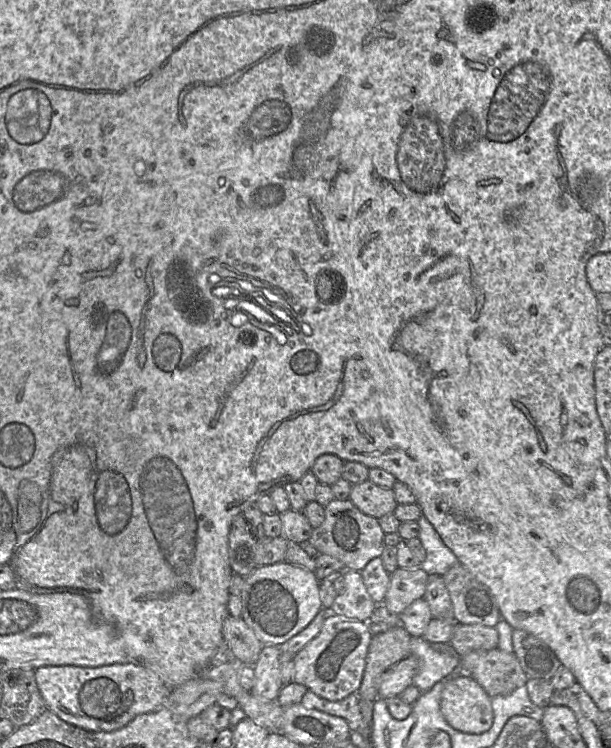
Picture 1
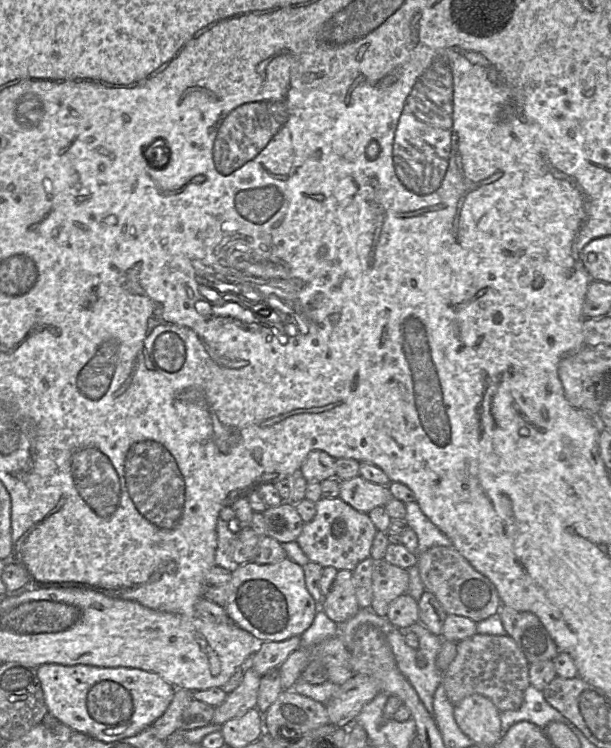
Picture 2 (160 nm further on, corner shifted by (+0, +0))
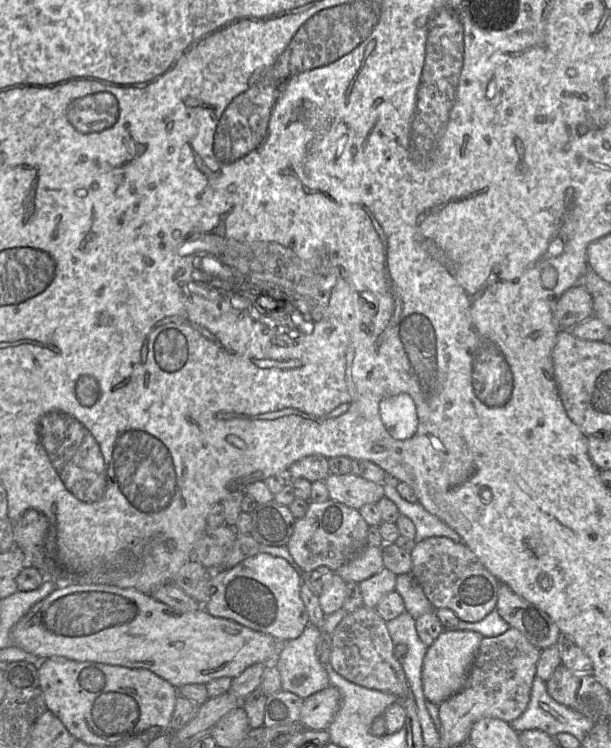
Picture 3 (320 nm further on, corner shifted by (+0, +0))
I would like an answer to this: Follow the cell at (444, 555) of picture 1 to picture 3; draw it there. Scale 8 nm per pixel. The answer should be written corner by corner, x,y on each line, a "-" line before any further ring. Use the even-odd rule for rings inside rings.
387,478
383,483
384,496
391,500
398,508
400,514
408,517
416,528
415,543
430,537
446,537
454,542
462,542
460,536
443,521
429,513
419,503
410,503
397,491
394,480

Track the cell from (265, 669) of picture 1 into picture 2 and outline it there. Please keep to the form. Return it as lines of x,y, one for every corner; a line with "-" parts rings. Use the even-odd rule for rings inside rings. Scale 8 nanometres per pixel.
247,667
240,685
227,694
226,699
214,707
213,724
223,725
244,712
256,708
261,677

